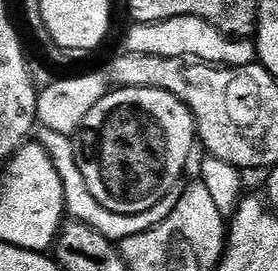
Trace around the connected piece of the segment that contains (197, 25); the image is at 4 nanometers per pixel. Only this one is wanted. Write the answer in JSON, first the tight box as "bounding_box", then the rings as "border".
{"bounding_box":[125,17,258,67],"border":[[[176,17],[159,23],[134,23],[131,28],[126,35],[125,50],[132,55],[176,57],[219,67],[243,67],[258,58],[254,39],[230,39],[212,25],[208,25],[208,21],[200,21],[196,17]]]}

